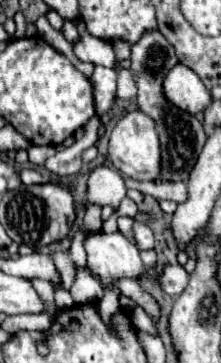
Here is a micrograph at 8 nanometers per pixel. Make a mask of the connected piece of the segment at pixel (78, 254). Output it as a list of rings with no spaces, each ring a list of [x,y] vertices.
[[[77,231],[71,241],[71,247],[69,250],[70,258],[73,260],[73,262],[80,266],[85,267],[87,266],[86,263],[86,251],[83,246],[84,239],[86,238],[84,232]]]

